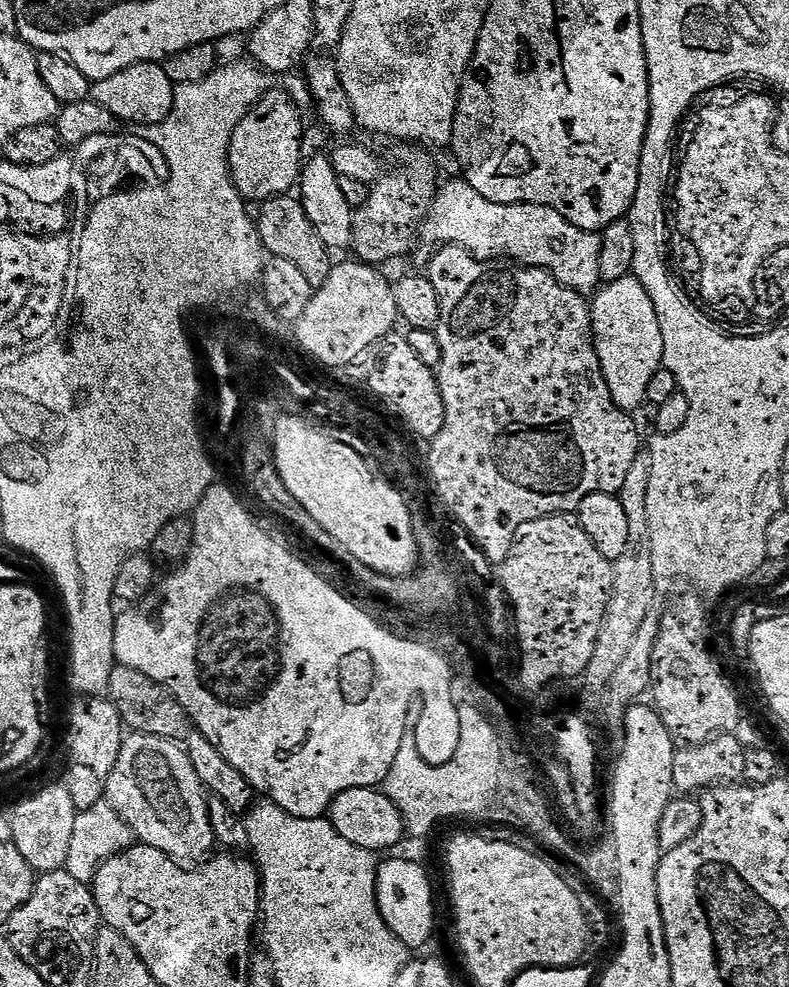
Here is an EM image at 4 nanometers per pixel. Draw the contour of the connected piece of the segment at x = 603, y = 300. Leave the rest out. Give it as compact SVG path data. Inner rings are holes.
M631 274L605 283L595 293L594 299L590 304L592 337L606 386L610 386L610 398L623 412L635 413L635 408L645 407L650 378L654 378L664 362L662 326L658 326L654 302L650 302L646 286Z

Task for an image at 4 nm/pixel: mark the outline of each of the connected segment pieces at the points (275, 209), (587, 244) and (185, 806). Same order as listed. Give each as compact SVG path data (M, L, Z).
M292 194L272 196L269 200L263 201L259 208L260 216L258 212L255 222L263 251L268 256L287 258L294 262L294 266L298 266L298 270L302 270L302 275L309 280L312 289L315 290L324 284L333 270L334 260L331 260L330 249L319 238L318 231L307 217L301 201Z
M457 180L439 185L432 209L422 225L422 240L426 243L431 246L457 244L477 260L502 260L544 268L560 284L581 294L595 293L601 287L601 237L597 233L583 231L562 218L558 210L546 206L490 202L490 198L482 198L474 186Z
M144 733L125 735L118 762L114 762L114 770L108 779L106 800L132 828L133 837L139 843L154 846L154 850L162 850L162 854L173 858L204 858L213 851L211 848L214 848L216 839L210 830L208 796L204 783L198 778L198 774L194 774L194 766L190 766L187 751L175 740L147 736Z

